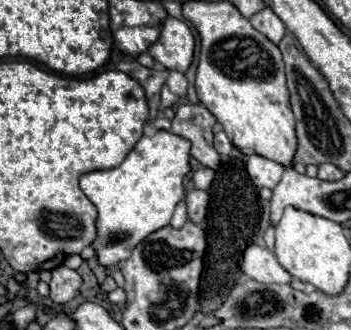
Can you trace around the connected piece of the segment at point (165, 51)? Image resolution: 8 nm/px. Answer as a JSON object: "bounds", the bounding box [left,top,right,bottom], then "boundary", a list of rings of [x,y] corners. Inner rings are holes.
{"bounds":[147,16,195,72],"boundary":[[[169,16],[163,22],[159,40],[153,42],[147,52],[167,70],[187,72],[193,60],[193,48],[195,48],[195,38],[189,26],[183,20]]]}

